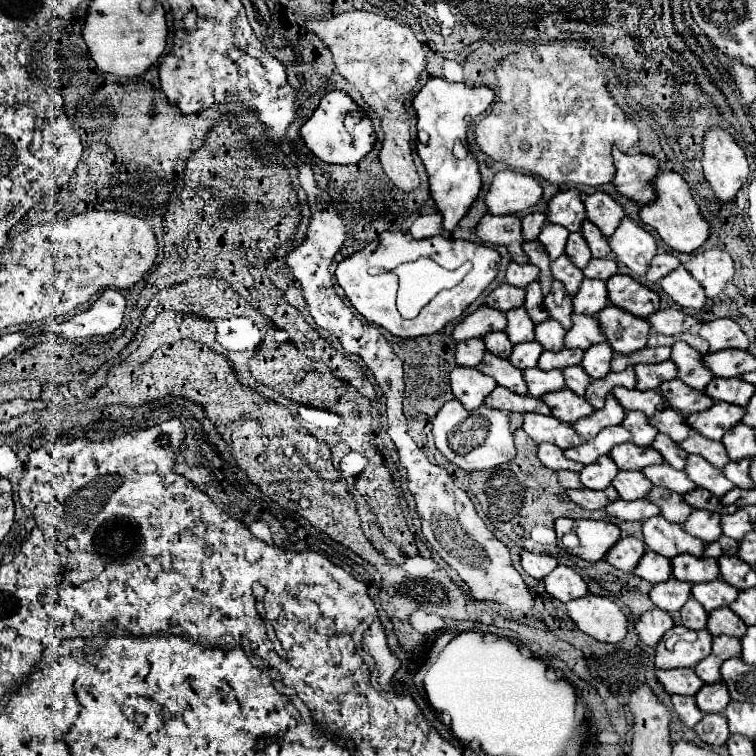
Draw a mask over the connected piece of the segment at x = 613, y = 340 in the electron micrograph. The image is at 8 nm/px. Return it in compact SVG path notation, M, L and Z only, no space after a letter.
M606 305L596 319L614 353L634 353L648 341L648 321L634 317L616 305Z

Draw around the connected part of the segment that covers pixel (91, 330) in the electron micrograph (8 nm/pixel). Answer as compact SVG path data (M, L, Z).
M104 289L102 295L88 311L74 315L66 323L62 323L60 333L66 339L110 335L120 327L124 307L126 307L126 301L116 289Z

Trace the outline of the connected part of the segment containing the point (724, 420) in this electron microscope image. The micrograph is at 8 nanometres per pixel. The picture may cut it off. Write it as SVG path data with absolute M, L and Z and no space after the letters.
M714 403L710 409L692 413L684 419L686 425L690 425L694 431L704 435L706 439L722 439L722 435L728 431L728 427L734 427L744 415L742 407L732 407L730 403Z

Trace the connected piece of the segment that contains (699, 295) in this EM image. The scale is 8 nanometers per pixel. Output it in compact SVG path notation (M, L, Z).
M678 267L670 275L666 275L660 281L660 287L680 307L702 309L704 303L706 303L702 285L684 267Z

